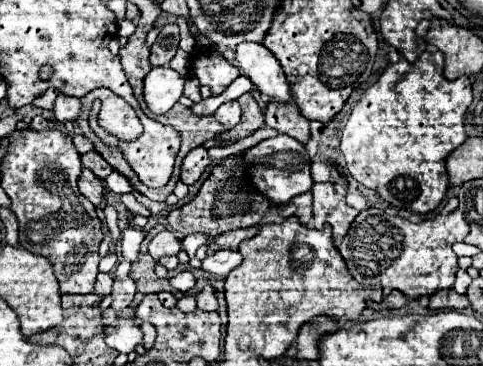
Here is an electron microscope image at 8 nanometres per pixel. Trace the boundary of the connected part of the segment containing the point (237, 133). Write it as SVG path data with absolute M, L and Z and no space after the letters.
M251 93L241 95L237 101L239 101L241 111L243 111L241 121L239 121L239 125L235 125L231 131L223 133L219 141L235 143L235 141L239 141L239 139L245 139L247 135L251 135L253 131L257 131L257 129L263 125L263 113L261 113L257 101L251 97Z

